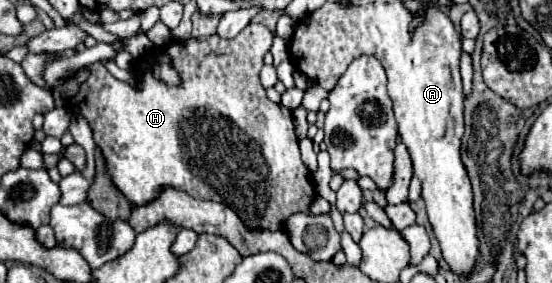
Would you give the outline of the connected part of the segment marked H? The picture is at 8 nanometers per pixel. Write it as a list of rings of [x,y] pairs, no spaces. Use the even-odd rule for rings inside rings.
[[[251,23],[247,25],[237,37],[233,37],[233,41],[221,41],[221,37],[217,35],[211,35],[211,37],[205,37],[201,41],[195,41],[195,39],[187,39],[187,41],[177,41],[177,43],[171,43],[171,45],[165,45],[161,47],[161,53],[153,53],[153,57],[145,59],[143,61],[143,75],[139,77],[137,85],[129,85],[129,83],[123,83],[119,79],[115,79],[103,63],[93,63],[89,65],[89,79],[85,81],[85,85],[81,85],[81,91],[69,99],[69,111],[83,111],[85,109],[85,119],[89,121],[91,129],[93,129],[93,139],[95,139],[95,145],[103,151],[105,155],[105,161],[107,161],[107,169],[109,169],[109,175],[113,179],[113,183],[117,185],[117,189],[121,189],[121,193],[125,193],[125,197],[131,201],[131,205],[135,207],[141,207],[141,205],[149,205],[151,201],[155,201],[161,191],[165,187],[173,187],[173,189],[179,189],[179,191],[185,191],[187,195],[195,197],[195,199],[201,199],[201,201],[217,201],[217,203],[223,203],[223,205],[229,205],[239,217],[241,221],[245,223],[245,227],[249,229],[259,229],[259,231],[279,231],[279,229],[285,229],[285,221],[293,215],[293,213],[309,213],[309,207],[311,207],[311,201],[315,199],[315,187],[313,183],[309,181],[309,169],[303,165],[301,161],[301,153],[299,153],[299,141],[295,137],[295,131],[293,131],[293,115],[287,107],[283,107],[281,103],[273,103],[267,99],[265,95],[265,89],[263,85],[259,83],[259,71],[263,67],[263,57],[265,53],[271,49],[271,43],[273,43],[273,33],[263,27],[263,25],[257,25],[257,23]],[[155,63],[169,63],[173,65],[179,75],[183,77],[183,83],[179,87],[167,87],[165,83],[153,79],[153,65]]]

